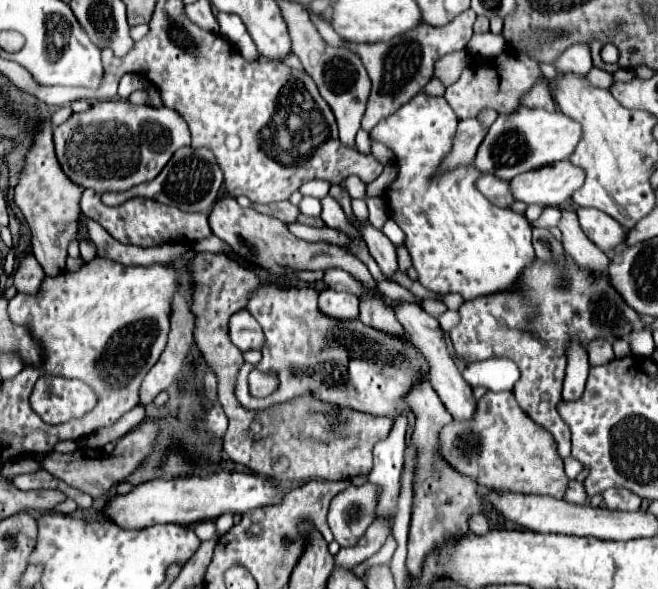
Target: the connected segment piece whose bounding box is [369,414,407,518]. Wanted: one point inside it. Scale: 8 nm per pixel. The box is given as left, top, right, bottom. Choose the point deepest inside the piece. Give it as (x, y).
(388, 453)

